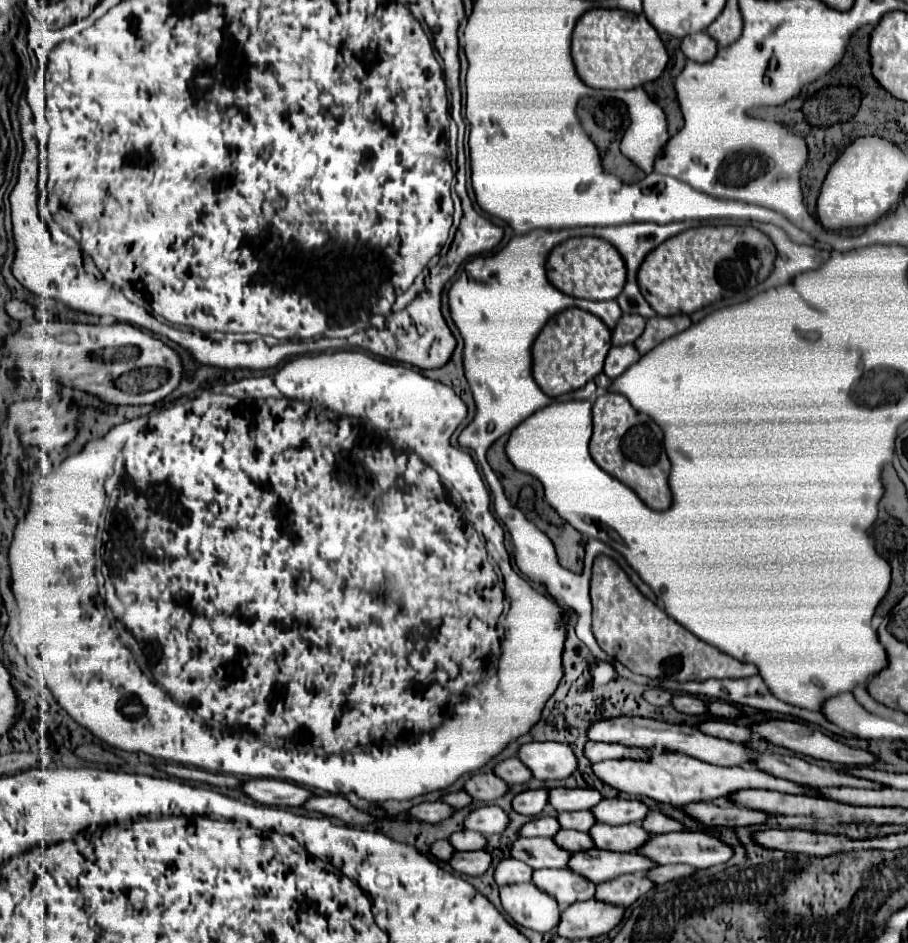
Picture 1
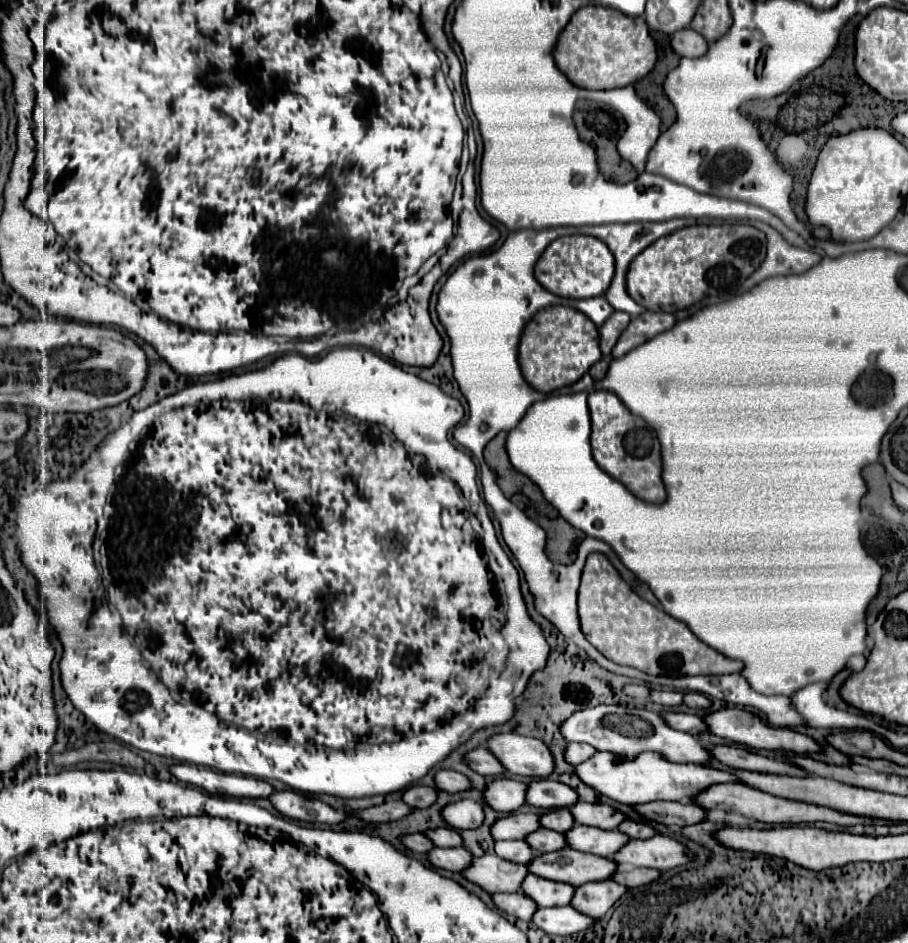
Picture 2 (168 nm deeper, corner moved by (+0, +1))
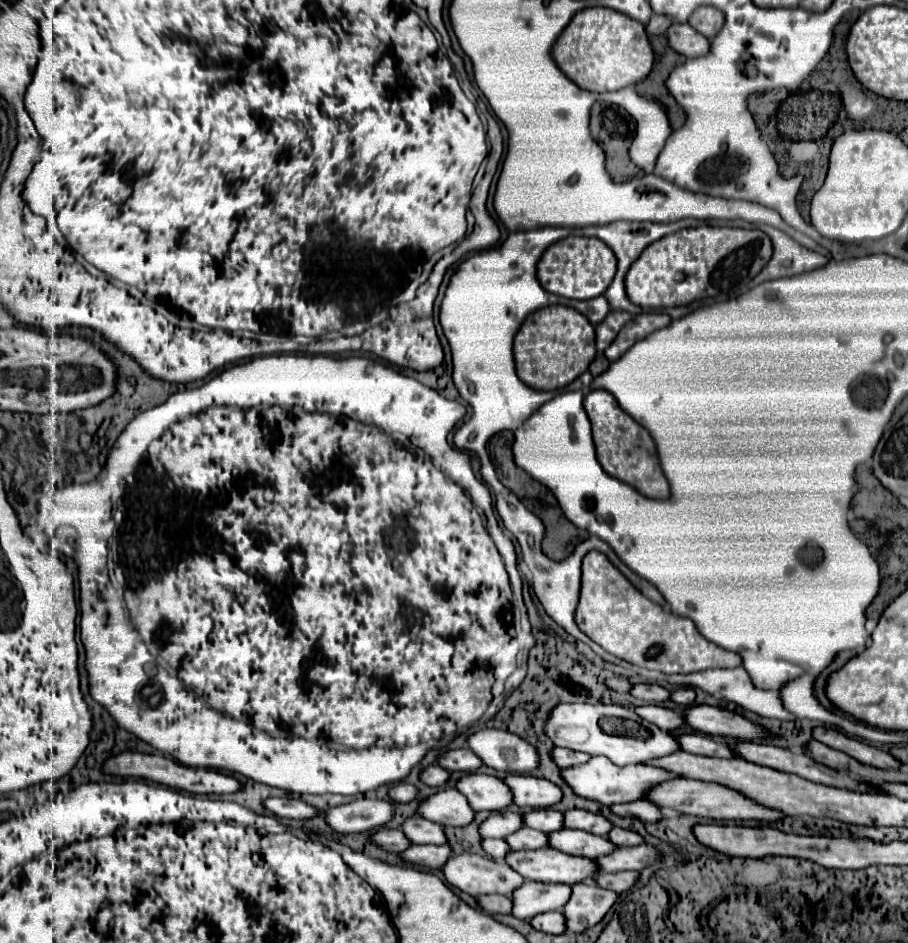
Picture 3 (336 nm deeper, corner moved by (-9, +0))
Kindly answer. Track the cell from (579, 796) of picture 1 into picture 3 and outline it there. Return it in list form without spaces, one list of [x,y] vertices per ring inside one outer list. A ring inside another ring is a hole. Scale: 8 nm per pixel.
[[[512,774],[504,782],[514,794],[514,804],[520,808],[550,808],[562,800],[562,790],[544,778]]]

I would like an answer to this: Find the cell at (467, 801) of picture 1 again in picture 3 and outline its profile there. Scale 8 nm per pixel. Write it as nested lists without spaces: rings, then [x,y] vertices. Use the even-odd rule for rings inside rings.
[[[400,782],[396,786],[390,788],[390,798],[394,802],[412,802],[414,798],[418,798],[418,788],[412,786],[412,784],[406,784],[406,782]]]

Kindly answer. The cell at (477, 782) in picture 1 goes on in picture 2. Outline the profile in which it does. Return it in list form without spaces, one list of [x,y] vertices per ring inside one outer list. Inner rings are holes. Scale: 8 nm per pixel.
[[[439,769],[433,777],[437,789],[447,791],[447,793],[459,793],[469,789],[469,781],[465,775],[457,773],[457,771],[447,771],[447,769]]]

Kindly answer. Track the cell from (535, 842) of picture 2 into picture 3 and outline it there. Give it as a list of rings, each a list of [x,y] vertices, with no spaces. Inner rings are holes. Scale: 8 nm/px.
[[[520,828],[518,832],[510,834],[506,838],[512,850],[538,850],[538,848],[548,848],[548,834],[536,832],[532,828]]]

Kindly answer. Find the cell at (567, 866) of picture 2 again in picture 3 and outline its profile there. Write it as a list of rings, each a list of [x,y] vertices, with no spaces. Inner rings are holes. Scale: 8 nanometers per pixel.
[[[552,848],[540,850],[520,850],[510,852],[506,862],[516,868],[526,880],[538,882],[560,882],[574,886],[584,880],[594,880],[598,876],[596,860],[582,856],[568,856]]]

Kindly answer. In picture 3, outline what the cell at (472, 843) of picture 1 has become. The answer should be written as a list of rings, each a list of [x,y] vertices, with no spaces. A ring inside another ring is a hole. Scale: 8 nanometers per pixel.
[[[412,816],[402,826],[404,834],[412,844],[446,844],[446,834],[438,824],[424,820],[422,816]]]

